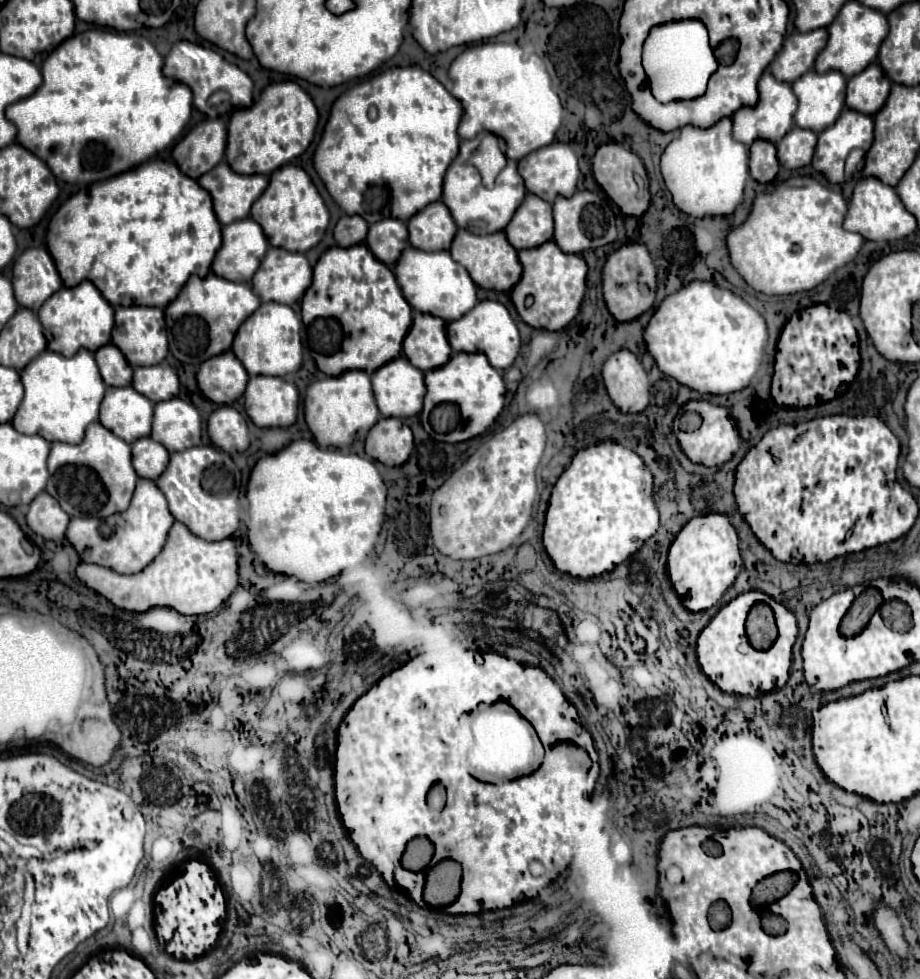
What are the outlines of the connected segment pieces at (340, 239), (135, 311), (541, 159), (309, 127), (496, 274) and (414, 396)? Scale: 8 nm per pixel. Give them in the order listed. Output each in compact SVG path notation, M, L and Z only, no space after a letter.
M342 216L334 226L334 238L342 248L362 244L366 240L368 224L360 216Z
M148 306L116 308L112 344L120 348L120 352L126 356L126 360L134 368L136 366L160 364L168 354L168 332L166 332L166 322L164 322L162 308L148 308Z
M552 142L546 148L538 148L538 150L530 152L528 156L524 156L522 160L518 160L518 174L524 178L528 192L540 196L546 202L554 202L554 198L558 194L560 196L572 196L576 192L580 168L578 168L578 158L570 150L568 144Z
M274 82L266 86L256 104L234 110L228 122L226 162L238 174L270 174L274 168L298 158L312 142L318 110L312 98L296 82Z
M458 230L456 232L456 238L452 240L452 246L450 246L450 254L452 258L462 264L470 278L482 286L482 288L488 288L488 290L496 290L496 292L506 292L510 290L522 276L522 266L518 262L518 254L516 250L510 246L510 242L506 240L506 234L504 232L494 232L494 234L486 234L486 236L476 236L472 232L466 232L466 230Z
M398 356L372 374L372 390L382 416L410 418L422 410L424 372Z

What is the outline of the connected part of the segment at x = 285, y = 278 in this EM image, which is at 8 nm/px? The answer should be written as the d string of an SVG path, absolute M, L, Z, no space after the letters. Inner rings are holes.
M270 246L252 278L252 288L262 302L274 300L290 306L302 298L310 282L312 268L304 254Z

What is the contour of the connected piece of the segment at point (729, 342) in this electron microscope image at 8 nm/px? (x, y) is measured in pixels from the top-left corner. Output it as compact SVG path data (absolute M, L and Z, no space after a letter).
M694 280L664 298L650 318L644 340L658 368L700 394L744 390L760 368L768 328L758 310L714 282Z

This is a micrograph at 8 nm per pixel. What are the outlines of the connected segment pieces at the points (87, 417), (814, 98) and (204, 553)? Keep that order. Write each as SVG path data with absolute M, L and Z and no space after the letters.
M44 350L22 372L24 398L12 424L22 434L38 434L48 442L80 444L84 430L98 418L98 408L104 398L106 386L98 372L92 352L78 352L72 358Z
M810 70L792 84L792 90L798 96L798 110L794 114L796 126L822 132L838 120L844 108L846 78L840 72L818 74Z
M174 522L162 552L138 574L118 574L98 564L78 564L76 576L114 606L146 612L154 606L168 606L186 616L214 612L238 586L238 554L232 537L208 542L194 536L182 522Z

